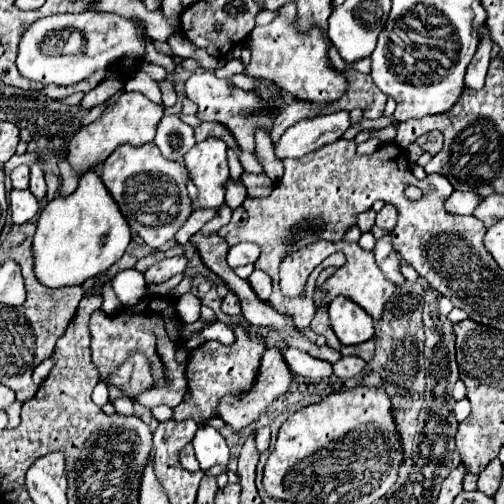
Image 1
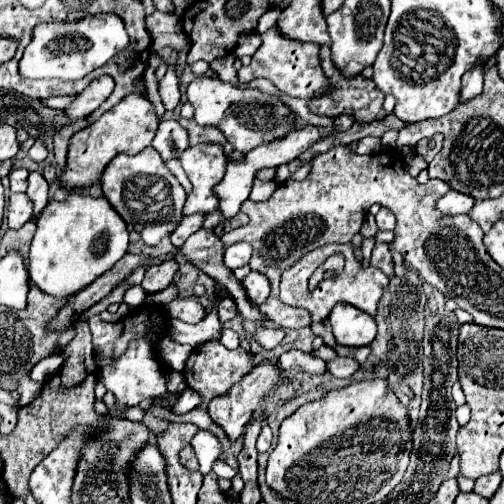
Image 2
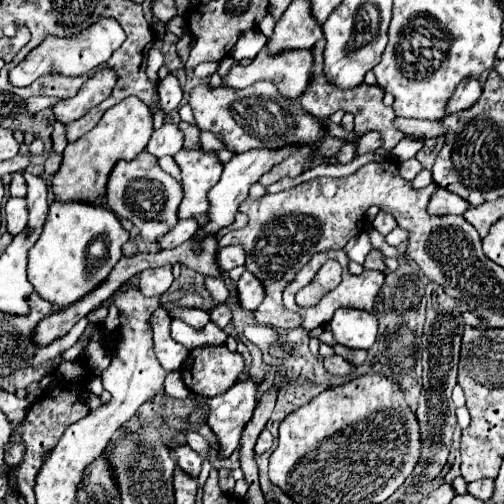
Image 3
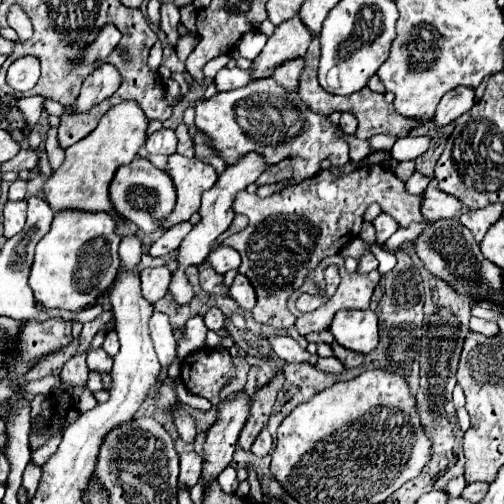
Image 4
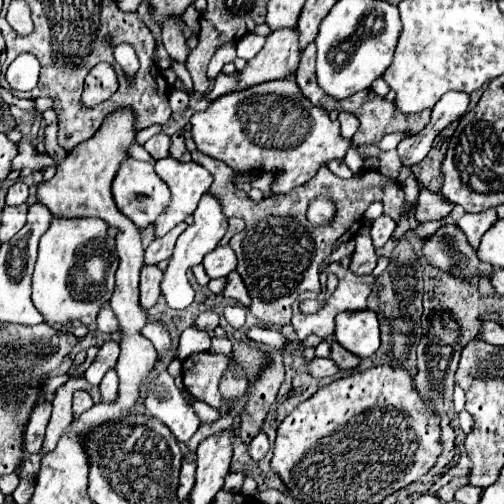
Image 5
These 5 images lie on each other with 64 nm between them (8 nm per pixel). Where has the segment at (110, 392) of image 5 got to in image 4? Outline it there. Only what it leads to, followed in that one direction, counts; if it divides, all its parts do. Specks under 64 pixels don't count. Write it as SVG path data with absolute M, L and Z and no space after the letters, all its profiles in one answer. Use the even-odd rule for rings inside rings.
M100 347L96 350L87 351L86 362L89 370L100 372L102 382L104 382L104 390L108 392L108 388L110 388L111 384L110 371L113 366L112 358Z

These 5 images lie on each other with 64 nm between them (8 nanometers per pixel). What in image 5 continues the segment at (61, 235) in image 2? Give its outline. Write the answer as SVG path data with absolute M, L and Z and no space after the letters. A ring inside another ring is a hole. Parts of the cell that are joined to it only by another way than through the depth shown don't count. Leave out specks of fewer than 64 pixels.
M54 218L48 232L40 238L38 260L32 276L32 302L44 316L46 324L58 328L58 332L70 332L68 324L78 320L88 330L96 330L96 316L110 300L114 288L114 274L118 268L114 238L108 238L108 224L100 218Z

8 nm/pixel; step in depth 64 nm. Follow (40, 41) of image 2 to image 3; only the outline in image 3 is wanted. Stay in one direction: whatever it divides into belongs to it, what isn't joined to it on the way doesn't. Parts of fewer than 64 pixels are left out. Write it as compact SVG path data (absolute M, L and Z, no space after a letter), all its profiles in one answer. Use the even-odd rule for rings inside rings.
M104 18L98 20L96 24L92 24L92 28L84 30L82 34L74 36L74 38L54 38L54 40L44 40L44 44L40 44L36 50L32 50L20 64L16 64L12 68L10 80L14 86L28 86L32 84L36 78L44 76L48 70L58 70L66 76L80 76L86 74L90 70L94 70L96 66L104 64L112 52L126 40L124 30L120 28L120 24L112 18Z

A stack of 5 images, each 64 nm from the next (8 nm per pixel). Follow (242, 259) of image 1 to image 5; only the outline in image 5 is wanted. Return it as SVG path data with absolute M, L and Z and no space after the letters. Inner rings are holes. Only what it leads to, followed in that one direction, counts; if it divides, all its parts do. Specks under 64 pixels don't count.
M218 246L210 254L204 256L202 264L210 278L222 278L222 276L228 276L236 268L238 260L230 246Z

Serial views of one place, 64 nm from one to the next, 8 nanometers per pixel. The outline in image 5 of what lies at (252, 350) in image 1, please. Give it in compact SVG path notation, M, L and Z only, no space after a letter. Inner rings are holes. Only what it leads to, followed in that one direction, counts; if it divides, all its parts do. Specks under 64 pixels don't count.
M192 354L182 364L182 378L186 390L196 398L212 408L220 410L220 394L218 394L218 382L228 366L228 358L222 354Z

